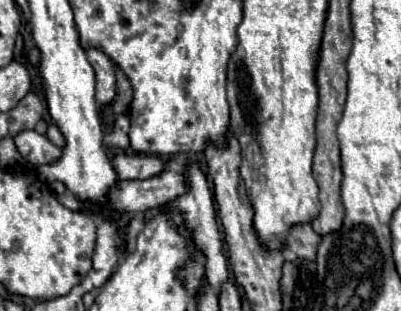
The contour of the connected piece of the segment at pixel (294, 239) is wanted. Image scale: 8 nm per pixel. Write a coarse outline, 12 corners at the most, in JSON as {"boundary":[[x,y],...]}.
{"boundary":[[311,224],[293,226],[289,250],[303,260],[317,258],[321,236]]}

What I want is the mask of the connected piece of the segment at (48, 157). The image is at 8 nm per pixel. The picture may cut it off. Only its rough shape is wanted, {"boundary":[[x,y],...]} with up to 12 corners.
{"boundary":[[35,130],[17,134],[15,146],[35,166],[61,158],[61,148]]}

